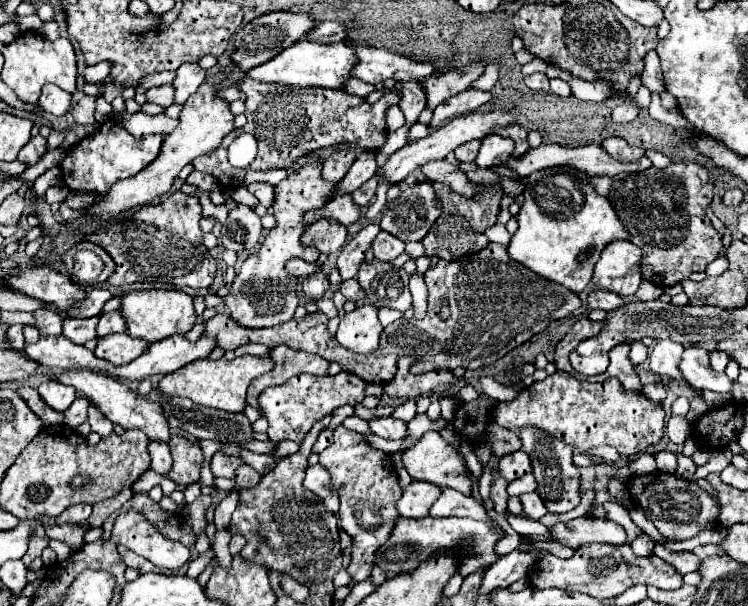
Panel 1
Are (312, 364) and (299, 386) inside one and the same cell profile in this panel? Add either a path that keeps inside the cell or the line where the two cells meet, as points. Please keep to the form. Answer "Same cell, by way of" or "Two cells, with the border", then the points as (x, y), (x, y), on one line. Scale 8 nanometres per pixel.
Two cells, with the border (259, 409), (259, 396), (268, 387), (283, 385), (291, 380), (292, 377), (303, 374), (329, 376)

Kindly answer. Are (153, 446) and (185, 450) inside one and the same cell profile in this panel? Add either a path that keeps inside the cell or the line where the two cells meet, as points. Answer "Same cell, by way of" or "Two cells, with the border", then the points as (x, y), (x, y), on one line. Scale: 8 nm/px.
Two cells, with the border (166, 477), (166, 475), (170, 473), (170, 469), (172, 469), (173, 463), (169, 443)

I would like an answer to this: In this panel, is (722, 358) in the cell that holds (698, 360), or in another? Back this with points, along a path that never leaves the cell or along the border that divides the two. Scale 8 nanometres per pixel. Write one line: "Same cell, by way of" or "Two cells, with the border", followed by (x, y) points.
Two cells, with the border (709, 352), (709, 364), (711, 365), (711, 368), (717, 372), (725, 372)

